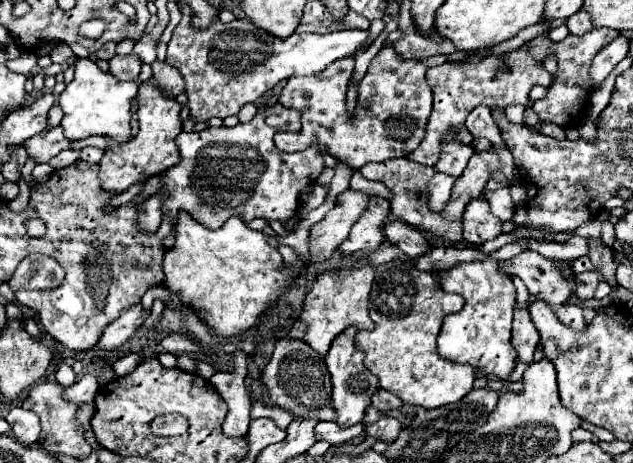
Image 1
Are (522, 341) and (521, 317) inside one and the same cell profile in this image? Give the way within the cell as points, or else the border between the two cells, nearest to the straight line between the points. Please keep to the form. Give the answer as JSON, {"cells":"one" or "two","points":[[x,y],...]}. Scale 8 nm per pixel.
{"cells":"one","points":[[524,329]]}

